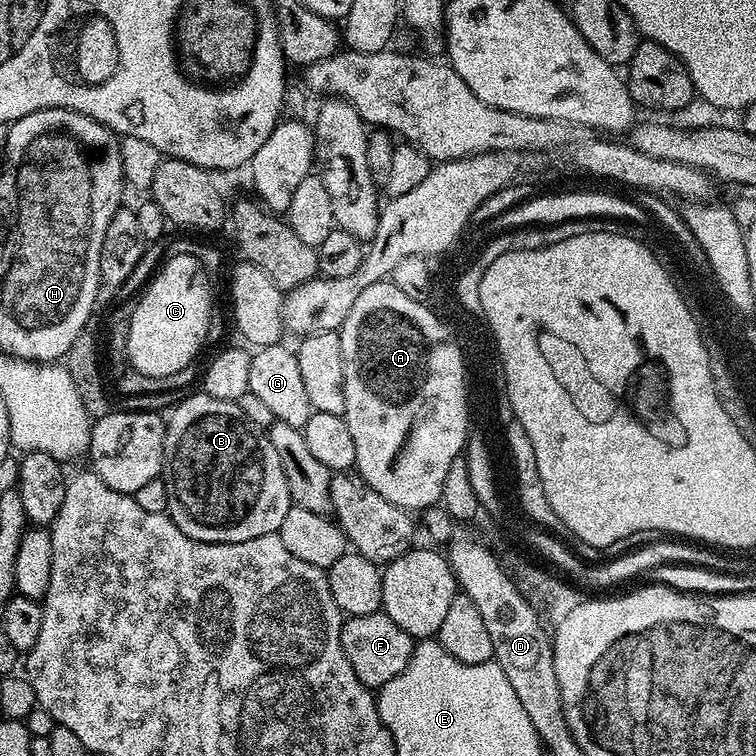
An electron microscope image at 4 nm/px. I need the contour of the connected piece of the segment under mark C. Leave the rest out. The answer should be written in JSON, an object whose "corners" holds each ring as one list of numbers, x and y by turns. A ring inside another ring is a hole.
{"corners":[[172,254,168,256,169,260,160,268,160,273,156,276,156,281,145,290,140,296,140,301,135,301,132,309,132,317,128,323,128,362,130,367,138,370,138,374,146,374,150,378,162,378,170,374,178,374,189,367,188,363,200,352,200,347,204,344,204,339,208,336,208,327,212,324,212,283,213,281,207,274,197,256,192,254]]}

